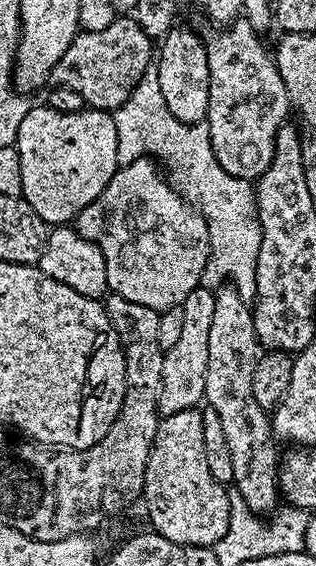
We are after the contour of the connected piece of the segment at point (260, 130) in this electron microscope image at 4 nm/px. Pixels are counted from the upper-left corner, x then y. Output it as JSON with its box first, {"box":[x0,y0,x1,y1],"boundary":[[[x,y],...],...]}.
{"box":[205,20,291,180],"boundary":[[[235,20],[225,28],[218,28],[211,38],[205,39],[208,52],[208,112],[205,124],[212,140],[212,152],[216,152],[216,160],[220,160],[220,168],[228,172],[228,176],[236,176],[247,180],[257,180],[272,162],[276,148],[276,132],[291,113],[288,88],[278,71],[275,55],[266,51],[260,34],[253,30],[252,24],[245,20]]]}

